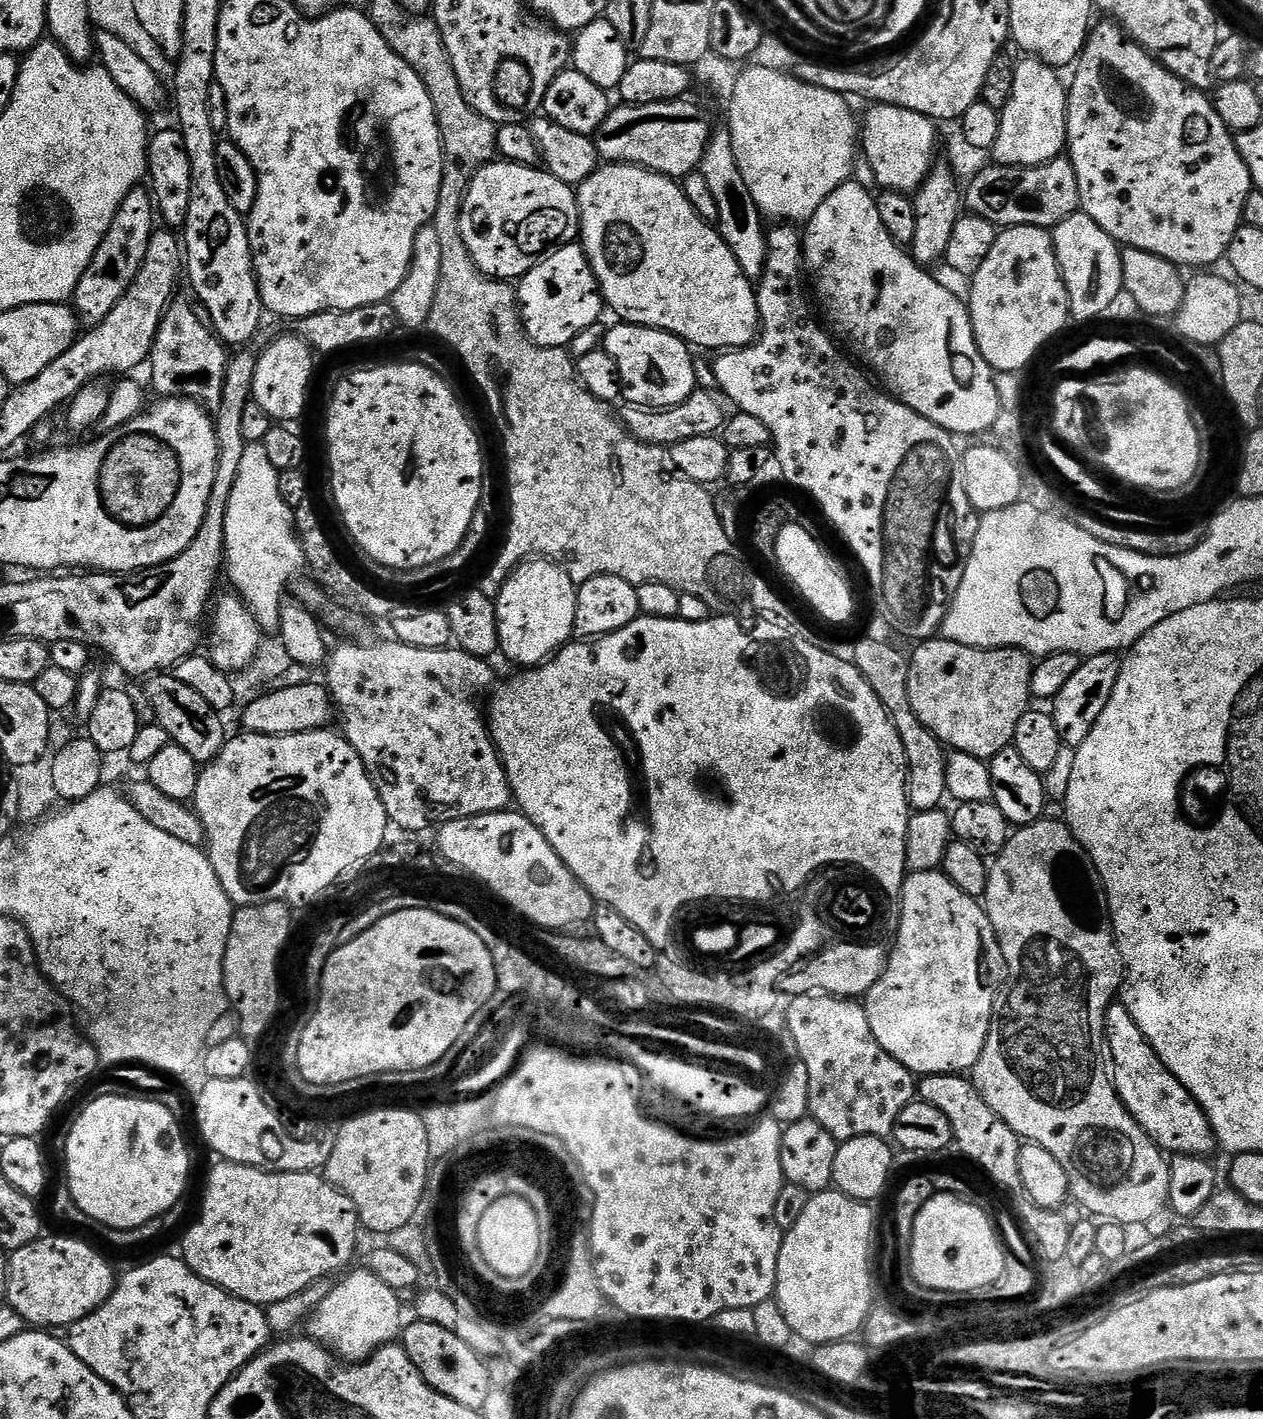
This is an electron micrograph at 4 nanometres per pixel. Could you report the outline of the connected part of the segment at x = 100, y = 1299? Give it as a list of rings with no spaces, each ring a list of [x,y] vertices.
[[[48,1234],[41,1235],[39,1240],[30,1242],[26,1246],[22,1246],[16,1252],[11,1253],[8,1261],[8,1295],[6,1297],[7,1307],[13,1308],[21,1318],[23,1318],[25,1325],[31,1326],[36,1330],[61,1330],[67,1329],[73,1324],[77,1324],[82,1318],[89,1316],[98,1306],[102,1306],[110,1298],[112,1289],[115,1288],[118,1276],[117,1273],[112,1273],[112,1268],[87,1244],[84,1240],[75,1240],[72,1236],[48,1236]]]

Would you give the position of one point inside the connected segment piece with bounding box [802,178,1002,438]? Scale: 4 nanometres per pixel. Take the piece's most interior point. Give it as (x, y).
(915, 333)

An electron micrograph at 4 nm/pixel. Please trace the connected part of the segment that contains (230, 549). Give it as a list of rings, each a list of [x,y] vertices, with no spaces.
[[[246,444],[242,463],[238,466],[238,482],[234,482],[230,506],[226,506],[224,572],[235,587],[235,593],[266,634],[279,631],[281,610],[286,600],[284,589],[299,579],[307,567],[304,549],[296,534],[294,509],[282,502],[278,490],[280,474],[269,461],[262,444]]]

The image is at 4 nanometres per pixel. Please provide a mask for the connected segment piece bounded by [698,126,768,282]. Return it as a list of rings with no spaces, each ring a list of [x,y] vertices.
[[[720,126],[713,131],[698,170],[702,178],[706,178],[706,187],[710,189],[714,202],[718,202],[718,218],[714,224],[720,229],[720,237],[726,242],[726,246],[730,246],[734,258],[738,258],[742,274],[746,274],[753,282],[759,281],[768,257],[768,238],[766,227],[764,228],[766,220],[742,179],[742,170],[738,170],[738,158],[734,158],[734,142],[727,127]]]

